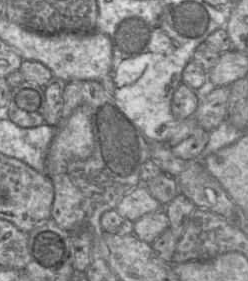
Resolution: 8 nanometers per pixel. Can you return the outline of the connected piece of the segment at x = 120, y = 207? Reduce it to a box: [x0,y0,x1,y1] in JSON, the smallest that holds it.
[115,184,162,222]

